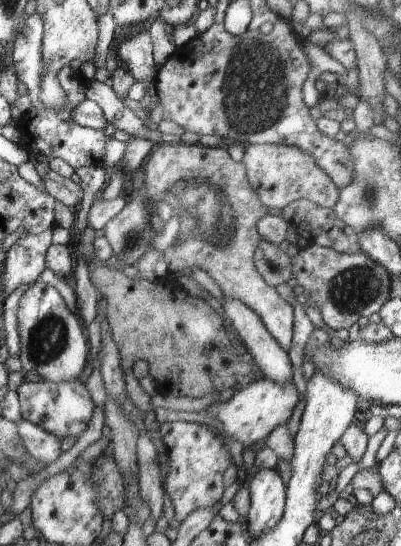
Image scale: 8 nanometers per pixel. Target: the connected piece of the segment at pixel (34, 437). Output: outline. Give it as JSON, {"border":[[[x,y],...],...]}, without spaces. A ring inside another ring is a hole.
{"border":[[[26,421],[18,422],[16,428],[18,429],[18,436],[22,438],[22,444],[26,448],[26,454],[32,460],[48,466],[62,454],[60,438],[46,432],[44,428]]]}

